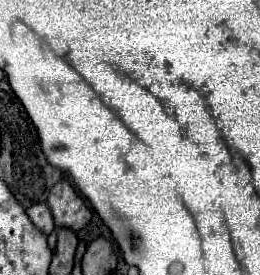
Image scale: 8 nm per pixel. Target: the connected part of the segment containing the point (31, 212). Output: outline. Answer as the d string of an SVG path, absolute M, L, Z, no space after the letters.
M35 203L33 207L27 209L27 215L33 219L33 223L35 223L41 231L45 231L45 233L51 233L51 231L53 231L53 227L55 227L55 225L53 225L53 215L51 215L47 203Z

